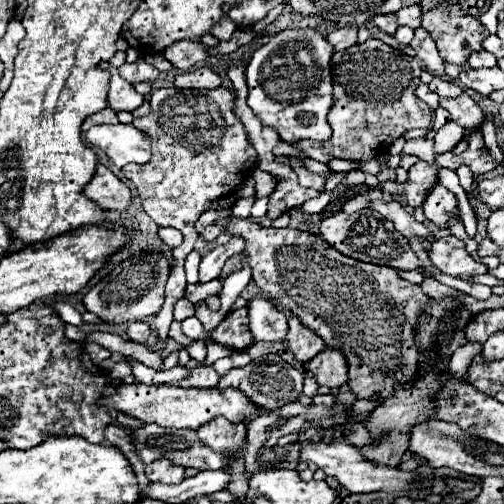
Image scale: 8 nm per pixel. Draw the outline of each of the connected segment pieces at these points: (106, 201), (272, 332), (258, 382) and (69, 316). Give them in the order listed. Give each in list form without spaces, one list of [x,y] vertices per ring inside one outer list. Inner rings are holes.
[[[98,164],[96,174],[92,176],[84,194],[96,204],[100,204],[104,210],[124,212],[132,202],[130,188],[104,164]]]
[[[254,298],[248,302],[248,320],[254,342],[262,342],[262,340],[282,342],[286,338],[288,332],[286,316],[264,298]]]
[[[266,354],[262,358],[252,360],[244,368],[232,368],[226,376],[220,378],[218,388],[240,388],[262,410],[276,410],[294,402],[302,394],[302,382],[304,376],[294,366],[290,366],[278,354]]]
[[[58,302],[54,310],[58,312],[58,316],[60,316],[60,318],[62,318],[66,324],[74,324],[74,326],[84,324],[82,314],[80,314],[80,312],[78,312],[74,306],[70,306],[70,304],[66,304],[66,302]]]

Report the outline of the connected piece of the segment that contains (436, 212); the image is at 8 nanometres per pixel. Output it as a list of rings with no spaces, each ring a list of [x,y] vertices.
[[[436,182],[428,190],[428,194],[426,194],[424,202],[422,202],[422,210],[424,210],[424,216],[428,220],[432,220],[438,228],[446,228],[448,220],[452,216],[458,216],[460,214],[458,212],[456,196],[448,188],[444,188],[440,182]]]

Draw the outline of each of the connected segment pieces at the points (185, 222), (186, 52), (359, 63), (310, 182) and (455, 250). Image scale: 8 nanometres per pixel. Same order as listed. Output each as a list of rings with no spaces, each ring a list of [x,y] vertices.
[[[158,88],[150,96],[152,112],[144,118],[136,118],[132,124],[152,138],[152,160],[148,164],[130,164],[124,172],[130,174],[130,180],[138,188],[142,198],[144,212],[158,224],[158,226],[172,226],[184,234],[184,244],[180,244],[172,254],[176,258],[176,266],[170,272],[166,284],[166,302],[164,306],[174,308],[174,302],[186,294],[186,276],[184,276],[184,258],[194,250],[198,240],[196,222],[204,214],[204,210],[218,198],[230,196],[256,168],[256,152],[246,140],[246,132],[240,122],[232,122],[236,94],[228,88],[214,88],[194,94],[194,90],[178,90],[178,88]]]
[[[176,42],[174,46],[170,46],[170,50],[162,52],[176,68],[180,70],[190,70],[192,66],[204,62],[210,54],[208,48],[200,42]]]
[[[366,40],[364,44],[354,44],[342,52],[334,52],[330,60],[332,84],[334,84],[334,104],[328,112],[328,124],[332,128],[332,136],[322,142],[322,162],[330,162],[332,158],[366,162],[378,158],[388,152],[390,144],[404,136],[404,132],[412,128],[430,128],[432,110],[420,98],[416,98],[416,88],[420,84],[420,62],[400,50],[386,46],[380,40]]]
[[[290,162],[294,172],[298,174],[298,182],[306,188],[318,188],[318,190],[324,190],[324,180],[326,176],[316,176],[316,174],[310,174],[300,162]]]
[[[446,236],[436,242],[432,242],[430,250],[430,260],[432,264],[442,270],[444,274],[450,276],[480,276],[488,272],[488,266],[482,262],[476,262],[464,248],[464,242],[458,240],[456,236]]]

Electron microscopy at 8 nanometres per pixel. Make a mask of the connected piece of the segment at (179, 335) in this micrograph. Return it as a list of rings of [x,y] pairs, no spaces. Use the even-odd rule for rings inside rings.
[[[174,320],[170,325],[170,328],[168,331],[168,337],[174,339],[183,348],[186,348],[193,342],[193,340],[191,340],[190,338],[188,338],[182,333],[181,323],[176,320]]]

